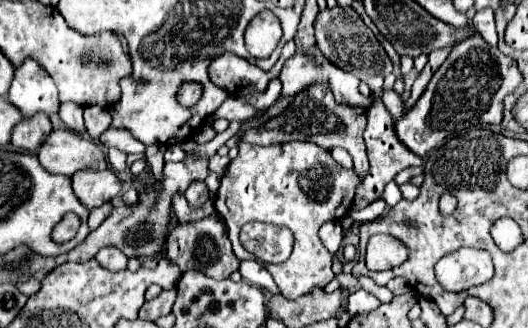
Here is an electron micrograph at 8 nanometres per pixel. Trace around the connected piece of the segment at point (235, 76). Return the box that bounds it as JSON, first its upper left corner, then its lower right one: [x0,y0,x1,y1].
[209,41,295,95]

